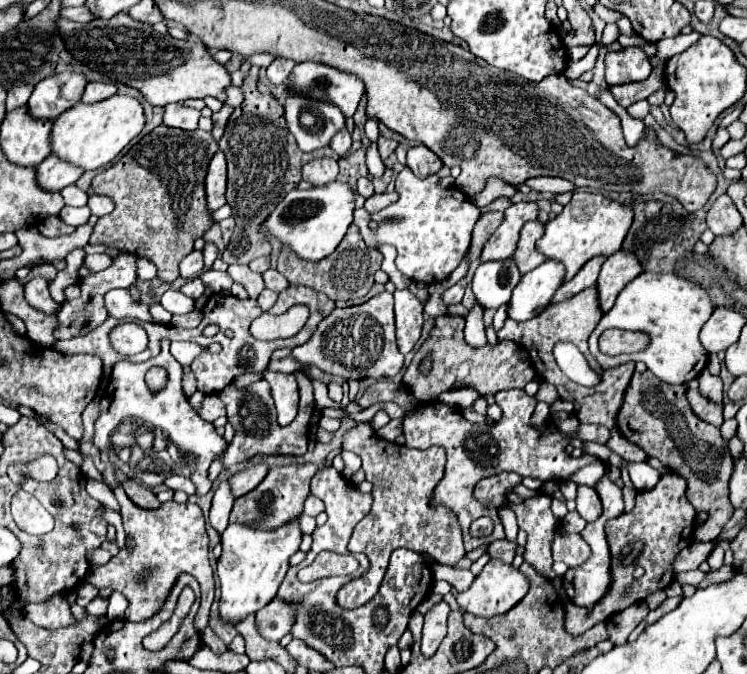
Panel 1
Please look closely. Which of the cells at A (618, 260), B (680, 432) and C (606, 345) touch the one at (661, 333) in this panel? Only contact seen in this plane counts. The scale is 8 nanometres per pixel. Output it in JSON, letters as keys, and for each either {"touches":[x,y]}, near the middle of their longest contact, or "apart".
{"A":{"touches":[621,290]},"B":{"touches":[663,380]},"C":{"touches":[623,329]}}

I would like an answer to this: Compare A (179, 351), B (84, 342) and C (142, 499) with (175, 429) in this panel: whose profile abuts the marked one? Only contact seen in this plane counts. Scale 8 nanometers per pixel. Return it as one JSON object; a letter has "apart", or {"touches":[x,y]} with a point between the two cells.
{"A":{"touches":[174,356]},"B":{"touches":[115,364]},"C":{"touches":[139,482]}}

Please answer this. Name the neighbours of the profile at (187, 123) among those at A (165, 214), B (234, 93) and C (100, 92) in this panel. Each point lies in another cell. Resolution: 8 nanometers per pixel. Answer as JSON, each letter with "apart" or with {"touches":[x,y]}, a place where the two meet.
{"A":{"touches":[179,128]},"B":"apart","C":"apart"}

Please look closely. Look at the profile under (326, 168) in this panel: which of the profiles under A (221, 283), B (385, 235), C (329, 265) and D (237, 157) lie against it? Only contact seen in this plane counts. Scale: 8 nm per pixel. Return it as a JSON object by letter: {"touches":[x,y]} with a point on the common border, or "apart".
{"A":"apart","B":"apart","C":"apart","D":{"touches":[314,160]}}

